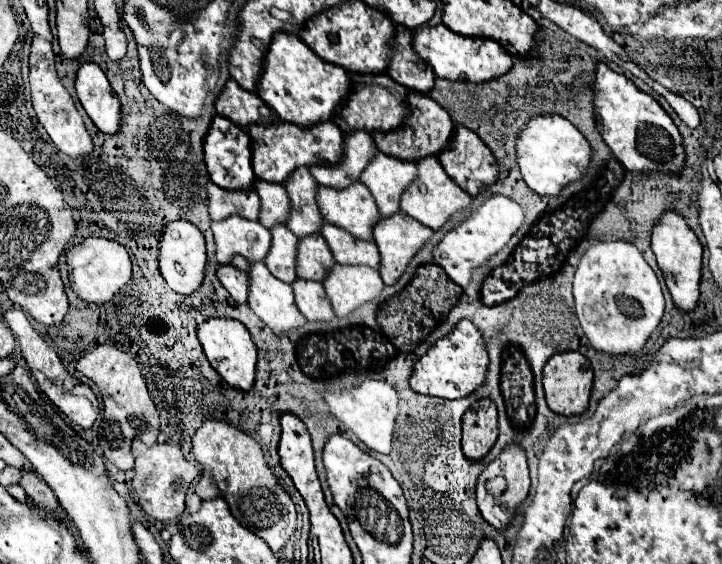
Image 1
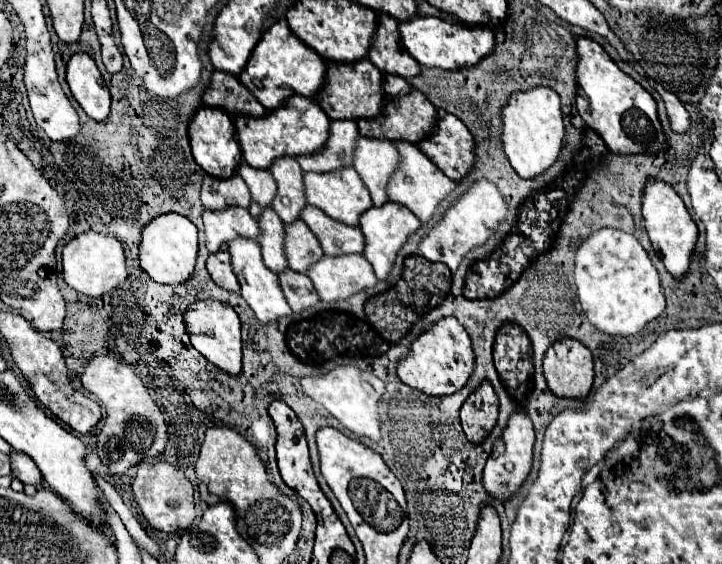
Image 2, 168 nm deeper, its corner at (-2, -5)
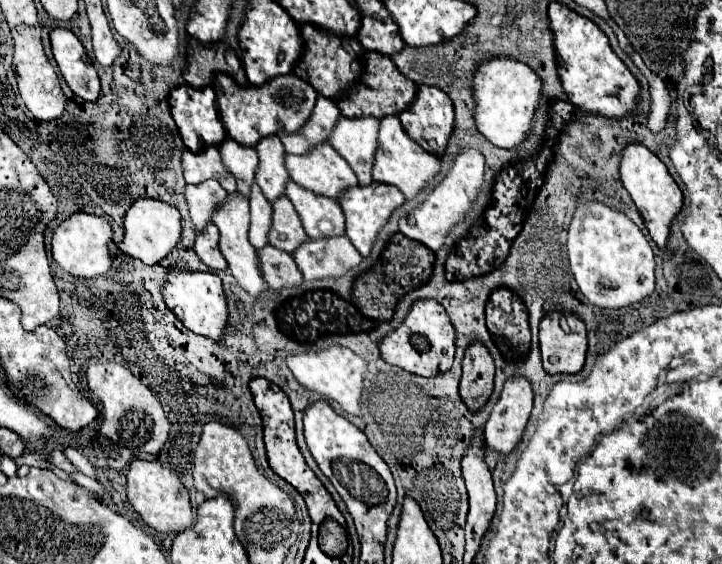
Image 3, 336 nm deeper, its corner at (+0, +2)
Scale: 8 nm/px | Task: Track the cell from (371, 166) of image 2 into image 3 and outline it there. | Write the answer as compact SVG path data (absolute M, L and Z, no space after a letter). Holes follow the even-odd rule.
M341 116L329 144L349 162L361 186L373 182L371 170L377 152L379 120L377 118L345 118Z

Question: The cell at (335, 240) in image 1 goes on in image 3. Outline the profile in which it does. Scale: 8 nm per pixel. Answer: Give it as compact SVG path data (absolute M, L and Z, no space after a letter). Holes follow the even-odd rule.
M295 182L287 184L285 196L293 202L309 238L319 240L345 234L345 214L335 200L303 190Z

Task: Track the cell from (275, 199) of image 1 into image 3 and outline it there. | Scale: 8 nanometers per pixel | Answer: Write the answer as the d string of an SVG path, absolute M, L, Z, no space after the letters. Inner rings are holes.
M231 138L225 140L225 146L219 146L221 158L225 160L227 170L237 178L237 192L243 198L249 198L251 184L255 182L259 156L255 150L249 150L247 146L237 146Z

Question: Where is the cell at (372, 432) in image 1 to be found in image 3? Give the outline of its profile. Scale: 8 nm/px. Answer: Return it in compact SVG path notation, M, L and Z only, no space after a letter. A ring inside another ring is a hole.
M331 346L329 350L321 350L317 354L295 354L287 358L287 366L301 386L311 392L317 392L321 398L335 400L347 414L361 416L361 394L367 362L353 354L349 348Z

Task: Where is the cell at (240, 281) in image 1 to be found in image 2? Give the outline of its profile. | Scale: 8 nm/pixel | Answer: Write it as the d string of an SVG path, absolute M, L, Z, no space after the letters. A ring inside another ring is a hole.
M221 245L221 249L217 253L213 253L213 255L207 257L207 271L209 271L211 279L219 287L239 293L239 281L237 281L233 269L231 269L231 259L229 259L227 245Z

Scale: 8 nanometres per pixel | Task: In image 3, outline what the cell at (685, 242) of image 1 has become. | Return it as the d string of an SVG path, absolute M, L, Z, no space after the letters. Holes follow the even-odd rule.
M629 144L623 152L625 154L621 160L621 182L627 188L627 192L631 194L653 242L659 248L665 248L671 224L677 218L677 214L681 214L681 210L683 210L683 194L679 190L679 186L675 184L675 180L671 178L671 174L667 172L665 164L653 152L649 152L645 146Z

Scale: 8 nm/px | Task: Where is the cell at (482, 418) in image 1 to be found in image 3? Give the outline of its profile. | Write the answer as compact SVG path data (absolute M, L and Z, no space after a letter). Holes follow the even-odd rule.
M473 342L463 358L463 376L461 376L461 398L471 412L479 412L493 392L493 374L495 364L491 354L481 346L481 342Z

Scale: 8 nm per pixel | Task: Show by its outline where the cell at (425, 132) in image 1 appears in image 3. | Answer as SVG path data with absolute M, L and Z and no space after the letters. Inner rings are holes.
M365 52L365 72L361 82L357 82L357 90L353 90L353 94L345 94L345 98L341 98L341 102L335 104L347 118L361 118L361 116L385 118L385 116L397 116L403 110L407 110L409 104L415 100L415 96L417 96L417 84L405 78L389 56L377 52Z

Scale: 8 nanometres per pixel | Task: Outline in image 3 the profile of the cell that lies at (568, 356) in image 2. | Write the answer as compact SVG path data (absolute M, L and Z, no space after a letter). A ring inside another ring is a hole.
M547 314L539 324L539 342L547 374L577 374L583 370L587 332L585 324L575 314ZM561 318L565 320L567 330L563 330Z

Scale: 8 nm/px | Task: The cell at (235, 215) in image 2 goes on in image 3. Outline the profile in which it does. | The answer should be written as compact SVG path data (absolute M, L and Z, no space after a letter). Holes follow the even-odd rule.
M209 180L209 182L197 184L197 186L187 186L185 198L187 198L195 228L205 230L205 226L213 218L213 212L217 212L217 208L225 202L227 192L221 188L219 182Z

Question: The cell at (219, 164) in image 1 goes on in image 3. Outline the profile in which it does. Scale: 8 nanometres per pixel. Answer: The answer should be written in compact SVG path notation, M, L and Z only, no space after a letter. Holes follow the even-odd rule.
M179 86L169 96L173 118L181 130L185 146L197 154L199 142L205 146L221 146L227 138L217 112L217 96L213 88L193 90L191 86Z

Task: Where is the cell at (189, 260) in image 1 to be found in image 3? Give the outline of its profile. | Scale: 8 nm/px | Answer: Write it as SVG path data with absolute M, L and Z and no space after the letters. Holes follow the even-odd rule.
M141 198L125 214L125 238L119 244L119 248L131 258L139 258L147 266L155 266L175 250L179 240L181 240L181 214L171 204Z

